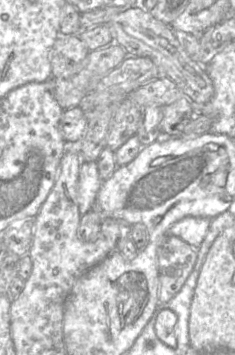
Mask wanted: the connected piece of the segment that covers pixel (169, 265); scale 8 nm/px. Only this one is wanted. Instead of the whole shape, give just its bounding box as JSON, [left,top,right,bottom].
[157,234,198,303]

